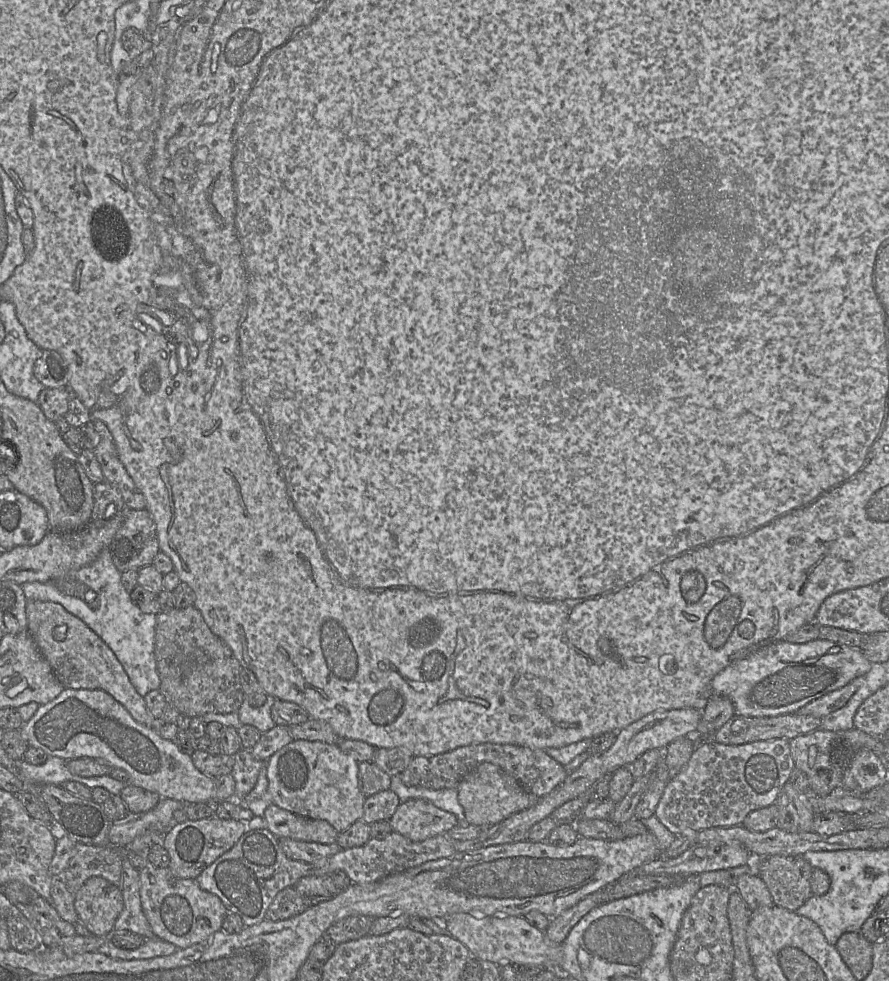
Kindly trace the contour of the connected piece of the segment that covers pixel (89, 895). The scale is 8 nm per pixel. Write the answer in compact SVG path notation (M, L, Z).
M102 877L89 878L74 895L79 923L92 935L109 937L122 910L122 891Z

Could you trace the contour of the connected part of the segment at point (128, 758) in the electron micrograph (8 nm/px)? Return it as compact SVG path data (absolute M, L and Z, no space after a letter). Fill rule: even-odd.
M65 688L56 699L52 700L49 703L40 705L39 709L34 714L34 716L28 722L23 724L20 731L21 731L22 737L29 743L29 746L40 748L43 751L45 751L49 756L59 757L65 761L82 758L82 757L89 757L89 758L98 760L102 763L105 763L112 768L114 767L114 768L123 769L130 776L131 784L144 788L146 790L158 793L162 798L174 799L174 800L182 801L186 804L198 803L198 802L208 803L214 800L215 779L199 771L195 767L192 761L192 757L182 752L175 744L174 741L166 740L163 737L161 737L156 728L145 726L144 724L141 724L136 720L134 720L134 718L131 716L128 710L104 690Z

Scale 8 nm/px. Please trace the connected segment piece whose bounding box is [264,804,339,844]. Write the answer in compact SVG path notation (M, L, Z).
M274 804L266 808L264 819L266 828L278 838L333 844L339 834L325 820L302 817Z

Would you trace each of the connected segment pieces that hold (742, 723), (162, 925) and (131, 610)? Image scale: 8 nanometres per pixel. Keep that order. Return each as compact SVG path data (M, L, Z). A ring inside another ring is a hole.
M797 713L772 717L734 716L705 741L740 745L761 740L790 740L819 729L820 724L820 718Z
M149 861L139 872L142 910L155 938L182 949L204 942L222 929L228 910L219 897L202 890L196 879L177 878L170 868L157 868Z
M109 547L103 549L93 562L71 574L64 583L27 582L21 585L21 587L28 601L59 603L69 613L81 619L91 628L114 652L131 683L142 697L145 697L150 691L160 688L160 676L157 671L157 661L155 657L157 615L142 612L132 601L130 593L127 592L121 582L121 573L113 562L111 549Z

